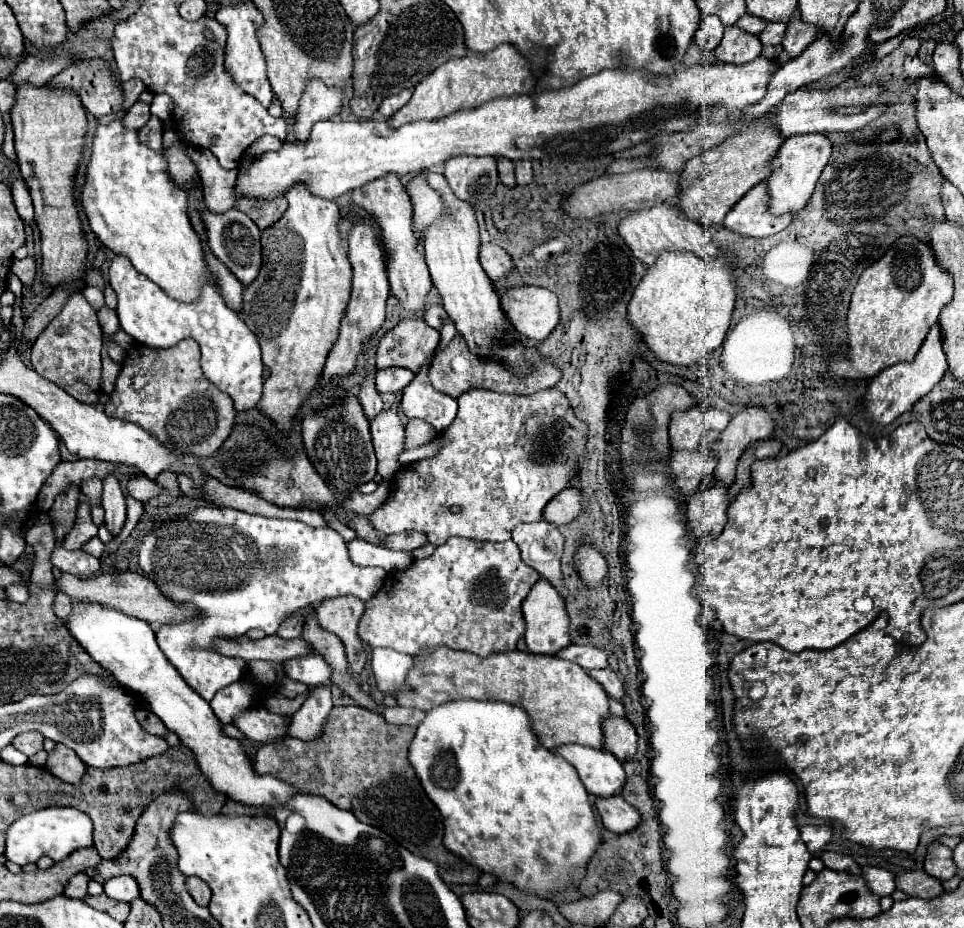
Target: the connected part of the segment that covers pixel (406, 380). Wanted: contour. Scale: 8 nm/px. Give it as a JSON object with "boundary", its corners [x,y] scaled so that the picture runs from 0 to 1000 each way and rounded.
{"boundary":[[[400,397],[392,399],[390,403],[390,418],[392,422],[415,422],[425,414],[425,407],[429,407],[429,401],[423,397]]]}

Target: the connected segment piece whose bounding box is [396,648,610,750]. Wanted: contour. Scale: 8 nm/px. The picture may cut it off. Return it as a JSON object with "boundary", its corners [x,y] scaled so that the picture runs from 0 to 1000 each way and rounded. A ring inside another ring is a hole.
{"boundary":[[[438,698],[432,707],[434,716],[425,720],[425,728],[421,728],[425,741],[421,741],[417,750],[411,750],[413,761],[438,763],[444,767],[456,759],[481,752],[527,756],[546,765],[552,787],[568,808],[583,802],[604,802],[612,806],[627,804],[624,776],[633,769],[631,748],[595,713],[541,700],[510,703],[508,707],[498,709],[469,698]]]}

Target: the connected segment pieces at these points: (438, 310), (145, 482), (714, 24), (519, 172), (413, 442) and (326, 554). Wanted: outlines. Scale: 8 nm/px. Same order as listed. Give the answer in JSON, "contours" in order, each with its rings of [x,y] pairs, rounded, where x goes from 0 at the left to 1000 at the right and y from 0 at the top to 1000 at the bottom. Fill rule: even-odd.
{"contours":[[[[446,330],[446,332],[442,332],[440,345],[442,345],[442,349],[446,349],[448,353],[459,356],[459,349],[463,349],[463,343],[465,343],[465,338],[463,338],[463,334],[461,334],[459,330]]],[[[139,511],[132,522],[132,530],[141,539],[149,542],[158,534],[162,534],[168,530],[160,518],[154,517],[149,511]]],[[[730,17],[726,30],[722,32],[722,47],[732,54],[732,56],[739,56],[747,43],[749,43],[749,37],[751,37],[751,28],[749,24],[745,22],[745,17]]],[[[541,172],[541,175],[535,175],[535,196],[539,200],[544,198],[550,198],[552,196],[552,177],[548,172]]],[[[425,453],[423,459],[421,459],[421,474],[419,474],[419,481],[421,483],[432,483],[432,481],[438,481],[446,474],[450,474],[452,470],[452,463],[440,455],[440,453]]],[[[216,543],[216,545],[210,545],[210,547],[203,547],[203,550],[197,552],[195,556],[189,556],[189,558],[185,558],[185,560],[176,560],[176,563],[172,563],[172,565],[160,569],[160,571],[147,582],[147,586],[145,586],[145,597],[143,597],[143,599],[145,599],[145,612],[149,614],[149,619],[151,619],[154,623],[158,623],[158,625],[166,631],[166,636],[168,636],[176,647],[180,647],[180,649],[185,649],[185,651],[189,651],[189,649],[199,649],[199,651],[203,651],[203,653],[212,659],[212,664],[207,664],[207,666],[193,668],[193,670],[187,670],[187,672],[180,672],[180,675],[168,675],[168,677],[162,681],[162,690],[164,690],[166,700],[168,700],[168,703],[174,707],[174,711],[178,713],[178,718],[180,718],[191,731],[195,731],[195,737],[197,737],[210,752],[214,752],[214,754],[220,754],[220,750],[222,750],[228,741],[232,741],[232,739],[237,739],[237,737],[249,733],[251,726],[255,724],[255,713],[253,713],[253,711],[234,709],[234,707],[228,707],[226,703],[218,703],[216,696],[218,696],[224,688],[245,688],[245,685],[255,683],[259,677],[272,677],[272,679],[276,679],[278,683],[286,683],[288,675],[297,668],[299,662],[303,662],[303,659],[307,659],[309,655],[315,655],[315,653],[320,653],[320,651],[332,651],[334,647],[349,644],[349,642],[365,640],[365,642],[369,642],[369,644],[373,644],[373,647],[380,649],[384,642],[388,642],[388,640],[394,636],[394,631],[396,631],[396,627],[398,627],[398,621],[400,621],[400,616],[398,616],[396,612],[373,612],[373,610],[367,610],[367,608],[342,608],[342,569],[324,569],[324,567],[320,567],[320,565],[315,565],[315,563],[307,563],[307,560],[288,560],[288,558],[276,558],[276,556],[261,556],[261,554],[255,554],[255,552],[249,552],[249,550],[230,547],[230,545],[218,545],[218,543]],[[282,588],[288,591],[288,597],[286,597],[284,601],[280,599],[280,591],[282,591]],[[276,608],[282,610],[282,619],[278,619],[278,621],[276,621],[276,616],[274,616]]]]}

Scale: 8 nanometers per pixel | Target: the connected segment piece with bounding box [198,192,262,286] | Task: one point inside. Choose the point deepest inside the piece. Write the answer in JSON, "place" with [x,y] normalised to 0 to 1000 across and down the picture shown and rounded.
{"place":[243,258]}

